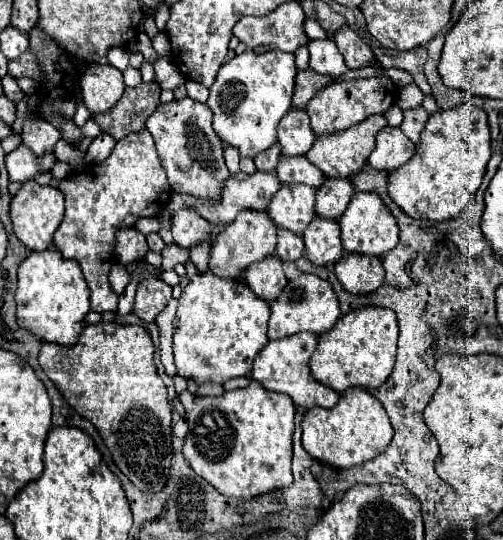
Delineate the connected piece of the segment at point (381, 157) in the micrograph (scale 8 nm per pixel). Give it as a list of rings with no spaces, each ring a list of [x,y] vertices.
[[[386,125],[376,135],[376,147],[370,153],[368,163],[374,169],[390,173],[390,171],[398,169],[400,165],[404,165],[412,157],[414,149],[416,149],[414,143],[402,133],[400,127]]]

